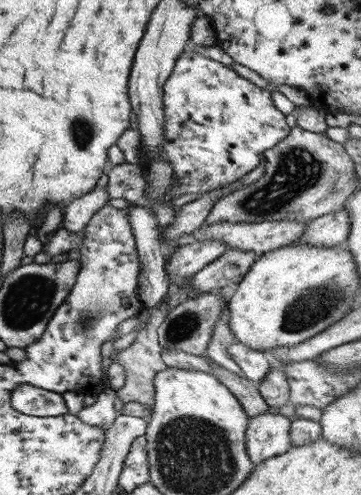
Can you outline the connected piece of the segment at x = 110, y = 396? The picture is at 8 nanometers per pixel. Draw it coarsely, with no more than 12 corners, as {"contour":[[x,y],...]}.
{"contour":[[112,389],[96,396],[76,416],[85,425],[107,430],[119,414]]}

